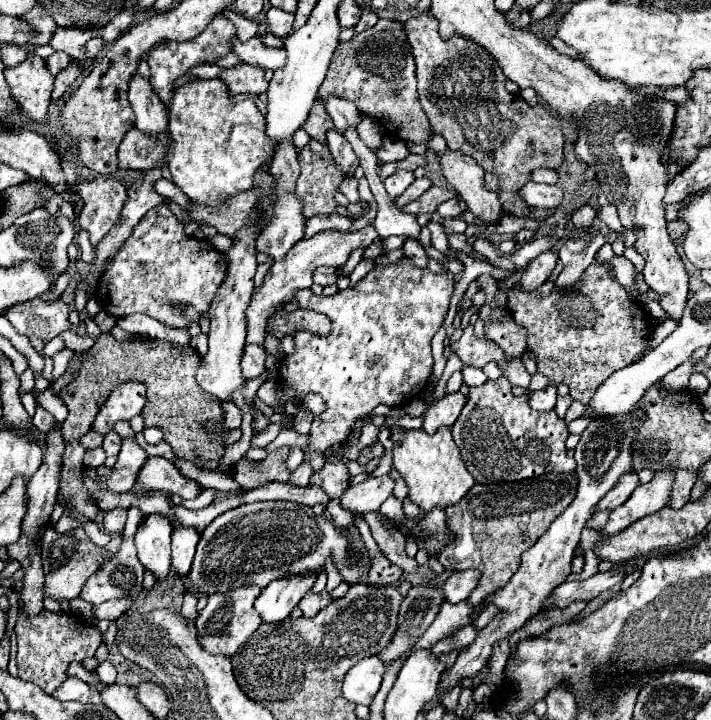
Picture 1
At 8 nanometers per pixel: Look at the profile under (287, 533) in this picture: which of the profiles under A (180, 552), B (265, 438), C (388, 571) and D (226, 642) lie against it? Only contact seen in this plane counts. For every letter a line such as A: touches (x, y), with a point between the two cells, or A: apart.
A: touches (193, 557)
B: apart
C: touches (368, 554)
D: touches (235, 589)

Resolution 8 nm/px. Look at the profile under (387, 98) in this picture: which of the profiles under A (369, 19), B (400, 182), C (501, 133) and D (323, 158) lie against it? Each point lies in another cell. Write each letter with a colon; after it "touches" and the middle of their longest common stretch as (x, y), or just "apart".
A: touches (368, 28)
B: apart
C: touches (416, 79)
D: apart

